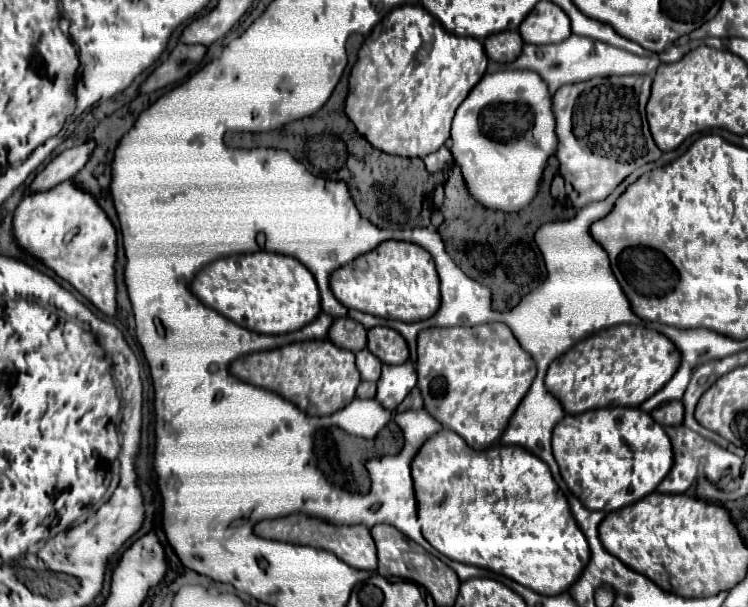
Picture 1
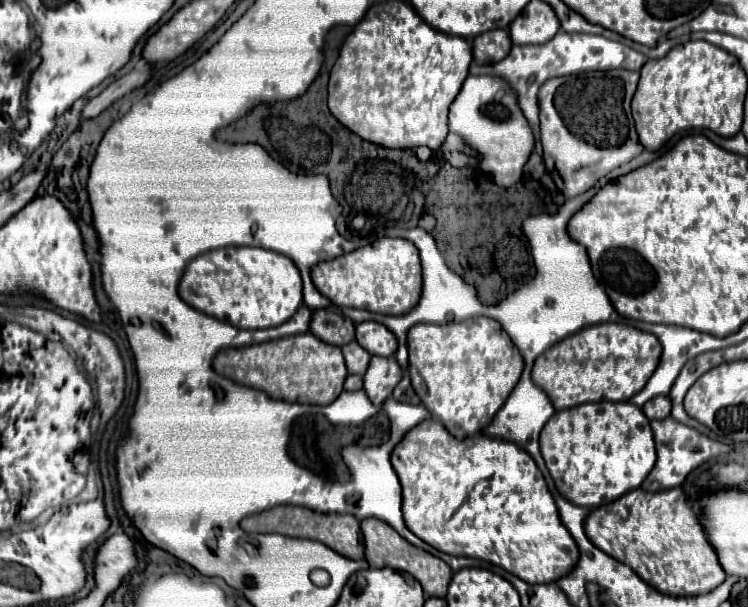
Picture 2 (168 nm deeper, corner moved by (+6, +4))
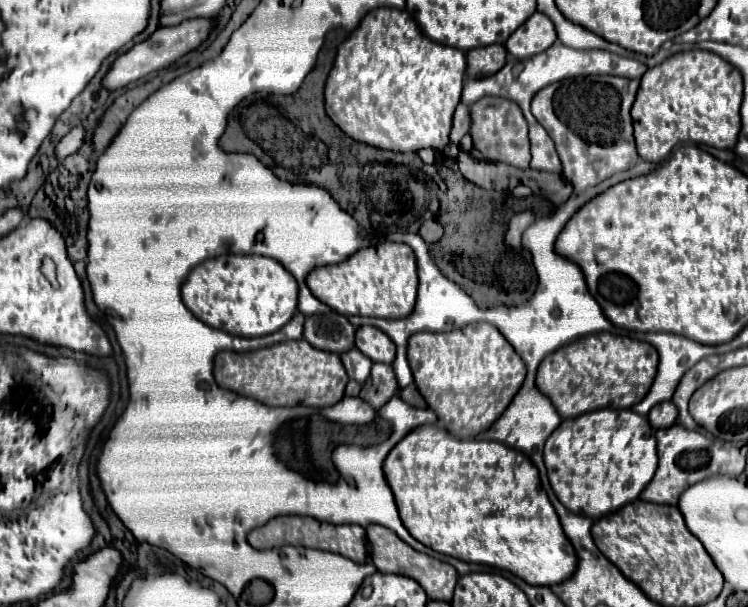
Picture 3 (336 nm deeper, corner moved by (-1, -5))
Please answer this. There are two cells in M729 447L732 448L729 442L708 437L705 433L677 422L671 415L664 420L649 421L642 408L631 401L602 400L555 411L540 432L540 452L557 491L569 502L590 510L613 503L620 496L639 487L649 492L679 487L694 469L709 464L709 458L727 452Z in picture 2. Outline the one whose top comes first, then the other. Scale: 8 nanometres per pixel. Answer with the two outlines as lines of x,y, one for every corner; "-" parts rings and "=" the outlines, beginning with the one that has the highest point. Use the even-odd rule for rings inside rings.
602,400
579,404
574,408
555,411
540,432
540,452
551,473
557,491
565,499
587,509
613,503
620,496
639,488
647,475
656,467
657,451
650,421
642,408
628,402
=
671,415
664,420
650,421
653,436
656,444
657,461
656,467
647,475
640,488
649,492
659,492
681,486
688,478
688,475
698,467
709,464
709,458
715,458
723,452
727,452
729,442
719,440
717,437
708,437
705,433
681,424
674,420

